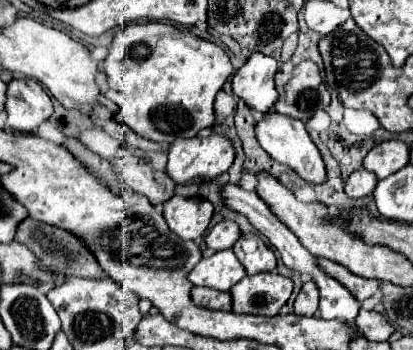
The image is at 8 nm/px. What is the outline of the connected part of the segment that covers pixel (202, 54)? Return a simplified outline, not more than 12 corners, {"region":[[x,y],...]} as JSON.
{"region":[[163,22],[117,32],[115,122],[153,142],[213,126],[233,74],[215,42]]}

